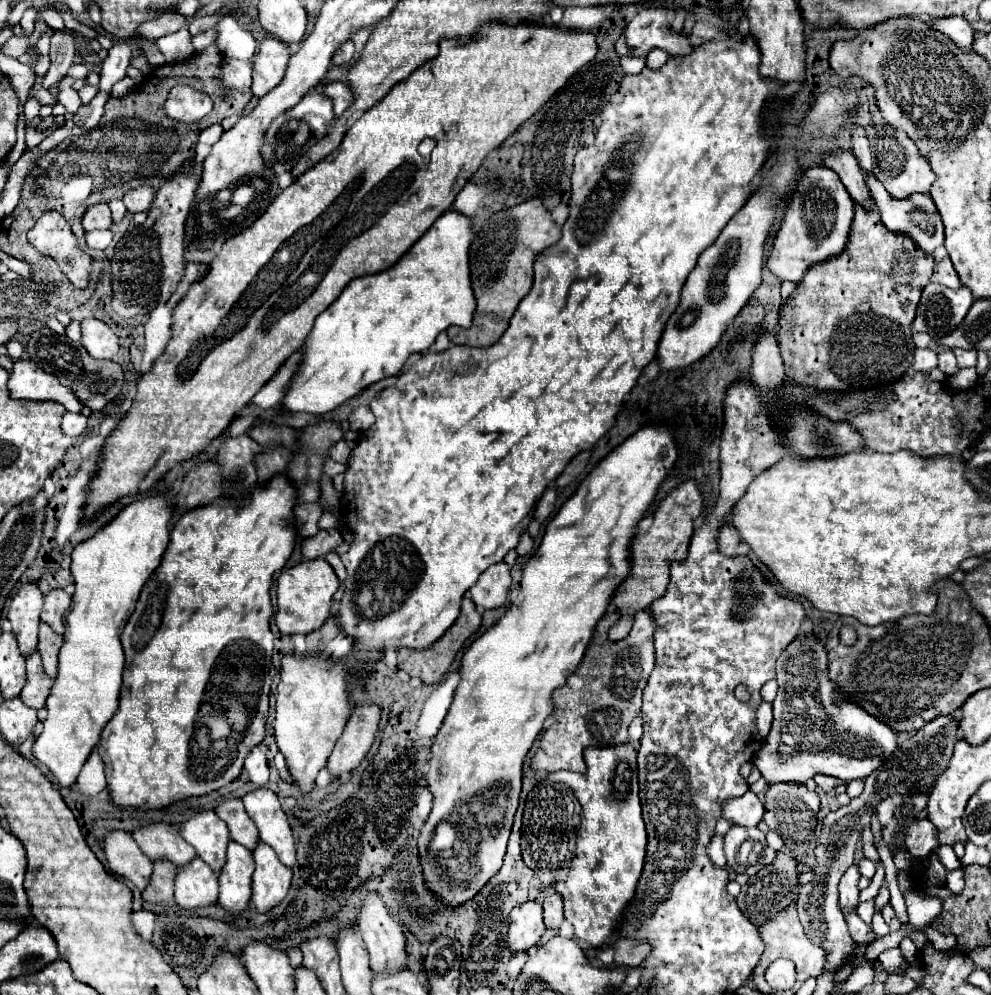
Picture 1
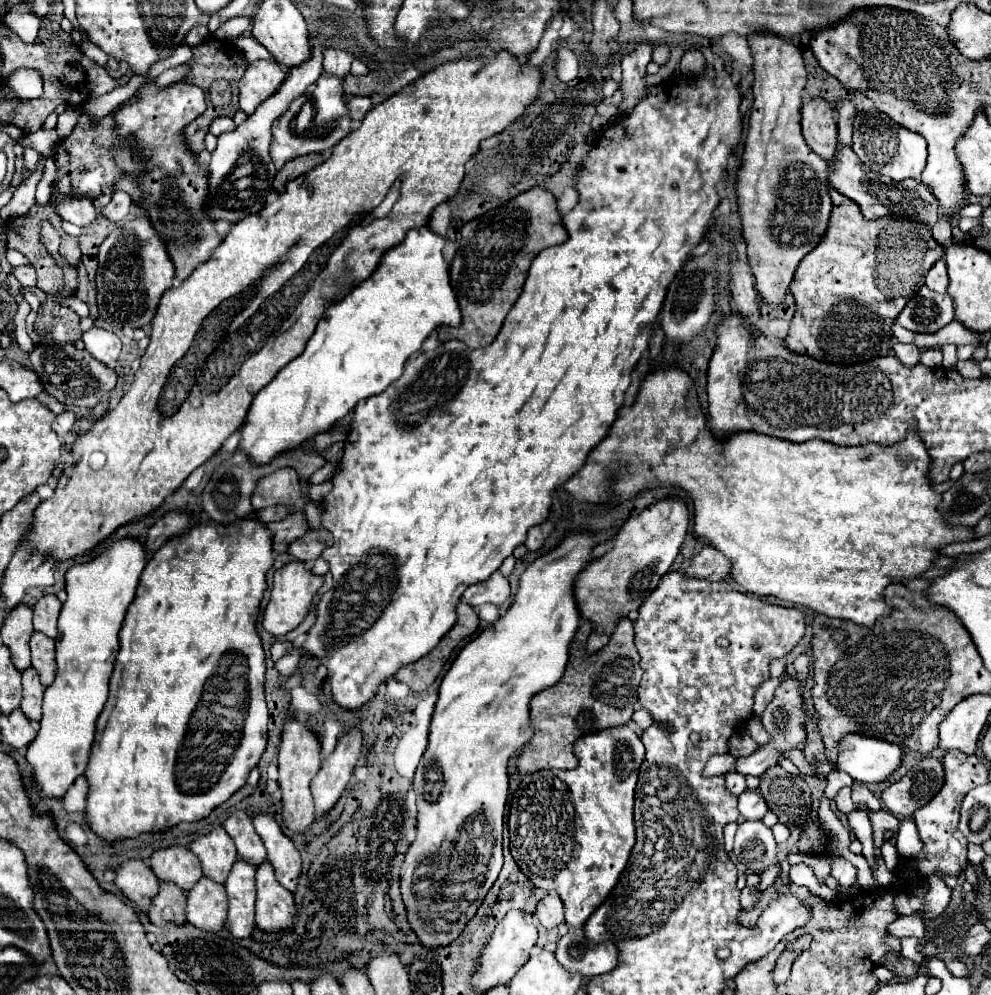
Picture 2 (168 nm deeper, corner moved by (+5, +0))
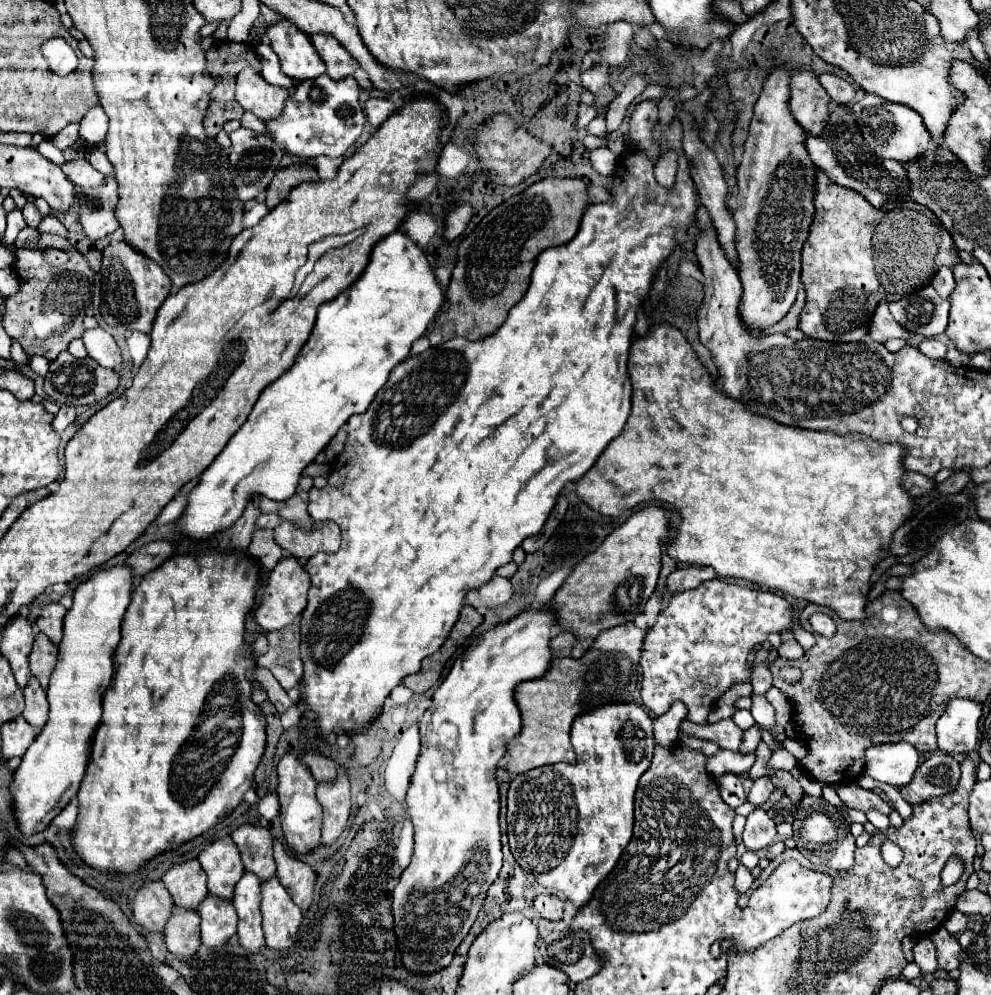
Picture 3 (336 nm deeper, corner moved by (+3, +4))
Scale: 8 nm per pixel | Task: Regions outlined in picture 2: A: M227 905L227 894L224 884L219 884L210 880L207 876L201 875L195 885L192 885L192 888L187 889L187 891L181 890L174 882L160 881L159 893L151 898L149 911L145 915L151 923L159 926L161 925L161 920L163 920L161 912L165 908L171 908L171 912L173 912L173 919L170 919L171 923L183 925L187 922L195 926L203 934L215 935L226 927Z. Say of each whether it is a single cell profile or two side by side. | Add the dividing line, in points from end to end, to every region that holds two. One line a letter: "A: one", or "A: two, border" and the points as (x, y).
A: two, border (185, 891), (184, 914), (186, 921)

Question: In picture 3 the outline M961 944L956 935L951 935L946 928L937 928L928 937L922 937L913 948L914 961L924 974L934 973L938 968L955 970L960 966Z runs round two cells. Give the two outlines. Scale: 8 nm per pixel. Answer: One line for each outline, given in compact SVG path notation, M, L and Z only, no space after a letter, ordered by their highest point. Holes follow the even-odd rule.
M937 928L936 932L928 934L929 939L935 944L938 958L938 968L955 970L960 966L959 955L962 952L961 944L956 935L951 935L946 928Z
M922 937L913 948L914 961L924 974L934 973L938 969L935 944L929 937Z

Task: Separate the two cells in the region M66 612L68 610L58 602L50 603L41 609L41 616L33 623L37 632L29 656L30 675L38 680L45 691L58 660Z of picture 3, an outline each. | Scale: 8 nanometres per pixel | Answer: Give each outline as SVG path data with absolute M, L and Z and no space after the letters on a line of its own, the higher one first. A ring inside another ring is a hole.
M58 602L50 603L41 609L41 616L33 623L35 630L45 634L57 647L60 645L63 637L63 625L66 612L68 610Z
M36 632L29 656L30 675L33 675L46 691L58 660L58 647L45 634Z

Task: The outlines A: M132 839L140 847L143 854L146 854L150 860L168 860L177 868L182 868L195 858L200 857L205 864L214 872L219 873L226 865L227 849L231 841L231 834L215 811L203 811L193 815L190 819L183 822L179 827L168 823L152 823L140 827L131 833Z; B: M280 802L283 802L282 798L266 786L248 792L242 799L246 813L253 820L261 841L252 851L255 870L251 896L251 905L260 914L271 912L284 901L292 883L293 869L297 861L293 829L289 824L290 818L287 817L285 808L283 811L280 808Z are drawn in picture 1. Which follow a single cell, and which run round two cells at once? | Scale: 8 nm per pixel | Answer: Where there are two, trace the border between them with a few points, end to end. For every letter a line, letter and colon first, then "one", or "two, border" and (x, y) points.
A: two, border (178, 828), (179, 833), (194, 848), (197, 856)
B: two, border (261, 843), (267, 843), (277, 857), (292, 869)

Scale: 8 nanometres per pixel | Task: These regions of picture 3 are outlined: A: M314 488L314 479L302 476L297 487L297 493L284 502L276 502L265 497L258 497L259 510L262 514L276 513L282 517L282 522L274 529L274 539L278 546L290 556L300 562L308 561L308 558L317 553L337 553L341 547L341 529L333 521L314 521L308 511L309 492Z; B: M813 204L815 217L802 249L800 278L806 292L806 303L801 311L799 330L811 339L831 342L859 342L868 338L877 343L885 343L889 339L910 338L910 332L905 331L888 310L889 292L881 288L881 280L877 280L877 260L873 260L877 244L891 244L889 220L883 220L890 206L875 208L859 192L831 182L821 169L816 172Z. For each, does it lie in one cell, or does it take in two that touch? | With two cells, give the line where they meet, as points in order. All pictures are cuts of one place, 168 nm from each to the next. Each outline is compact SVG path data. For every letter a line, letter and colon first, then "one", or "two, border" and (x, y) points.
A: two, border (283, 520), (286, 519), (294, 523), (304, 531), (308, 531), (314, 521)
B: two, border (887, 301), (882, 299), (874, 308), (868, 319), (867, 337)

